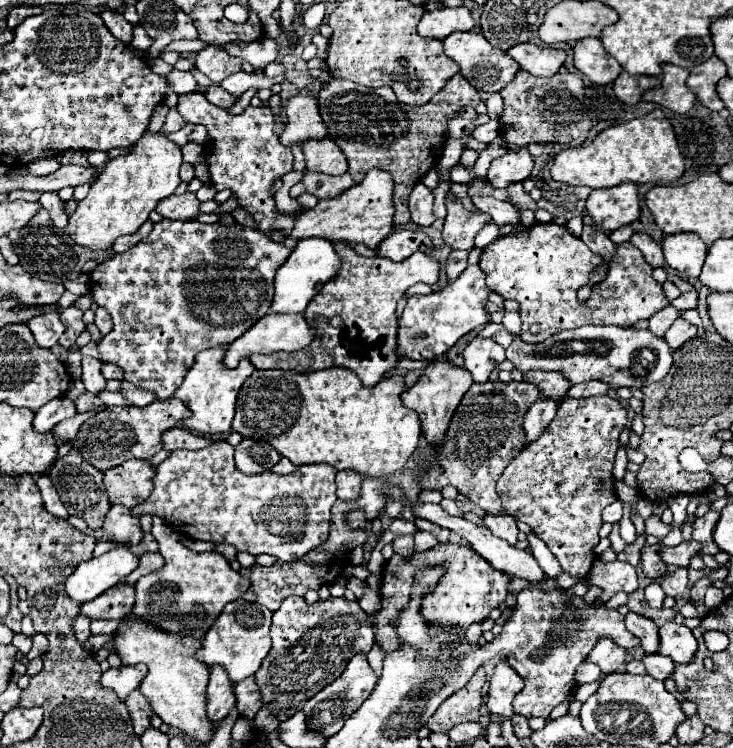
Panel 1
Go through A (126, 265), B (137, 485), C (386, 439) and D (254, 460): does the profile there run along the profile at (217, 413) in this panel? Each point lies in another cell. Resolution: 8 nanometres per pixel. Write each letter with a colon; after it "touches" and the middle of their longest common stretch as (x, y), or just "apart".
A: touches (193, 364)
B: apart
C: touches (236, 398)
D: apart

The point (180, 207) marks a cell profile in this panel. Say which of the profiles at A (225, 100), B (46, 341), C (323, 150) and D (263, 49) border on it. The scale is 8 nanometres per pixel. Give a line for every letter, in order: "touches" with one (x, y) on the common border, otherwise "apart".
A: apart
B: apart
C: apart
D: apart

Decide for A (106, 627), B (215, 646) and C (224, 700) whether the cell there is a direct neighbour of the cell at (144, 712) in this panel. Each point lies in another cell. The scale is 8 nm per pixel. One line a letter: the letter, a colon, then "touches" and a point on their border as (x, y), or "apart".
A: apart
B: apart
C: apart

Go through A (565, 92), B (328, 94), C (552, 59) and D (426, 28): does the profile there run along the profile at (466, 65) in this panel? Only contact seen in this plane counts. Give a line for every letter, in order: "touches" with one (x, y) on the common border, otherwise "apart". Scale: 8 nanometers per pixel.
A: touches (510, 81)
B: touches (469, 82)
C: touches (513, 59)
D: touches (458, 31)

